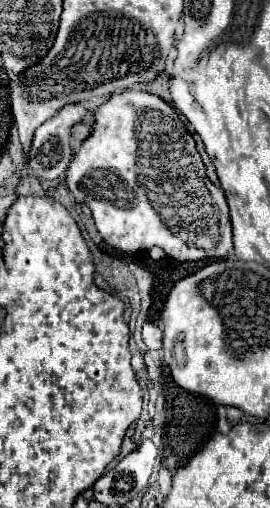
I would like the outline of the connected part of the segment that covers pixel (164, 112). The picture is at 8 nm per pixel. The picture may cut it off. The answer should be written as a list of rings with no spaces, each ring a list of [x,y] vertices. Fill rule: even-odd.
[[[126,91],[112,95],[108,103],[94,111],[94,131],[74,155],[66,185],[78,203],[92,209],[96,229],[110,247],[136,253],[150,247],[160,247],[176,261],[222,259],[232,251],[232,225],[228,201],[222,187],[214,185],[196,151],[194,137],[172,105],[162,97],[146,91]]]

